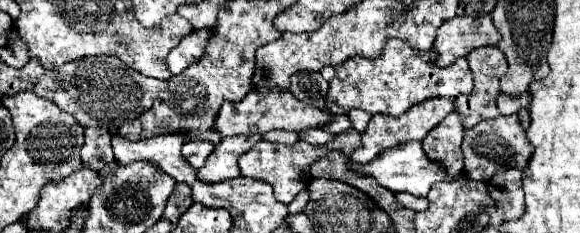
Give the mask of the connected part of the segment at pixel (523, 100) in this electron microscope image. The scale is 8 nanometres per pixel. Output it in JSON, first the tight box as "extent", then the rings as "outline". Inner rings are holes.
{"extent":[496,93,528,115],"outline":[[[528,93],[526,95],[520,95],[520,97],[506,97],[506,95],[498,95],[496,103],[498,103],[498,111],[502,115],[512,115],[516,113],[520,107],[528,107]]]}

